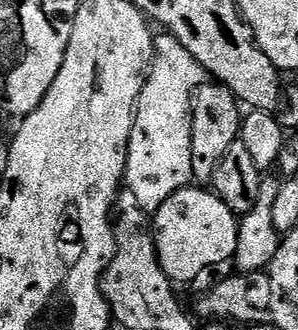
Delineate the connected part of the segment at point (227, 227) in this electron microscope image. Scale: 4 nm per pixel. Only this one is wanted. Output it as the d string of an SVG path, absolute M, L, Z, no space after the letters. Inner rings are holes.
M189 187L180 189L154 214L154 236L156 254L162 271L173 283L196 281L207 269L224 265L236 256L238 218L222 203L215 192L208 187Z

